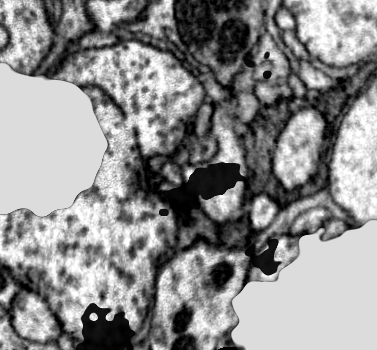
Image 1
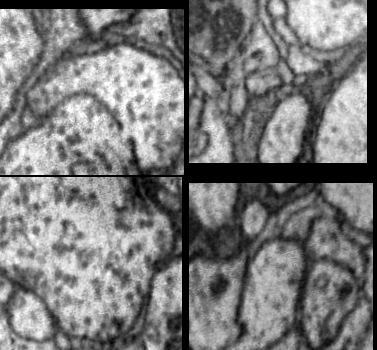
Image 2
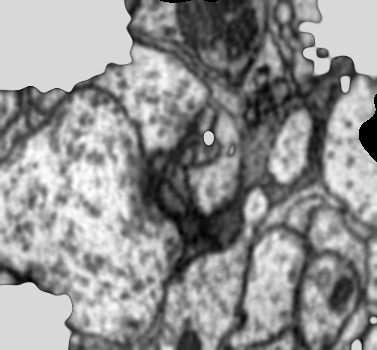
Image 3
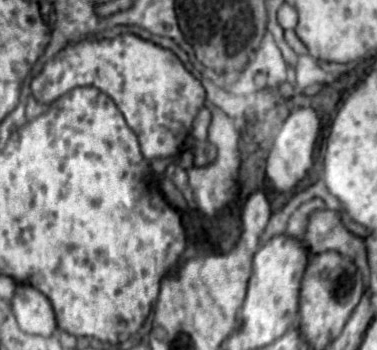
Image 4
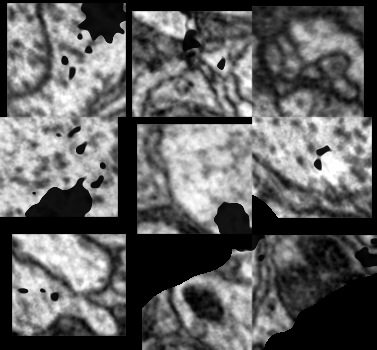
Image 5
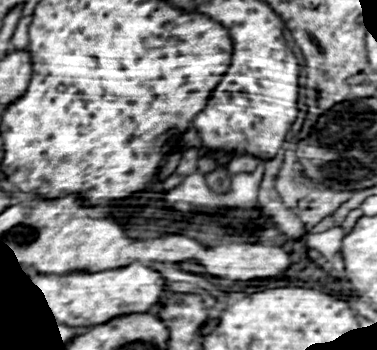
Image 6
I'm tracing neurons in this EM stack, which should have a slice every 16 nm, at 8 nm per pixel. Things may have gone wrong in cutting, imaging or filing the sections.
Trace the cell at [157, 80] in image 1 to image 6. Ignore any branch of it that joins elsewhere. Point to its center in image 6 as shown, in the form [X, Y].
[253, 107]

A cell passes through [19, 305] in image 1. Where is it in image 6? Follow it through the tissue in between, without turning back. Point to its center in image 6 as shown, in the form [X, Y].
[11, 78]

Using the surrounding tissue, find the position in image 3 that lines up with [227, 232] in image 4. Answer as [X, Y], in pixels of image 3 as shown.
[225, 226]

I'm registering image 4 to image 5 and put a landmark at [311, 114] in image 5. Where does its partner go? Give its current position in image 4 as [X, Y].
[163, 124]

